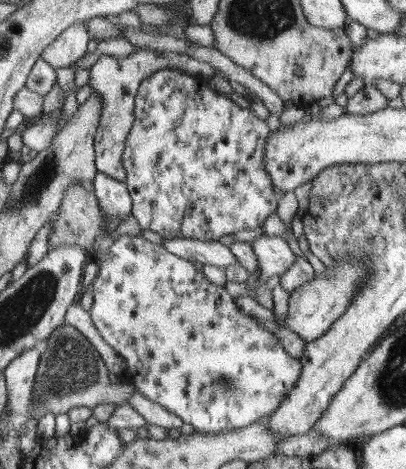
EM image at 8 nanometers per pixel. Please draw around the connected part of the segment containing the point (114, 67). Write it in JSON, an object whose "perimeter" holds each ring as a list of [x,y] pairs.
{"perimeter":[[[137,49],[125,57],[114,57],[102,54],[92,65],[89,84],[92,93],[100,94],[103,108],[100,114],[99,126],[96,130],[95,150],[97,170],[110,178],[125,183],[127,178],[123,168],[123,149],[133,127],[135,97],[141,81],[151,77],[161,69],[181,69],[189,74],[199,74],[199,62],[187,53],[157,51],[154,49]]]}

